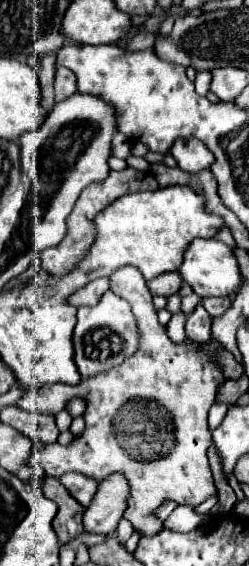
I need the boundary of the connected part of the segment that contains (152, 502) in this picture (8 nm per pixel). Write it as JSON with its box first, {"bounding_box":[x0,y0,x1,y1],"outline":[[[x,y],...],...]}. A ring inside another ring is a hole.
{"bounding_box":[18,266,226,536],"outline":[[[124,266],[116,270],[110,276],[110,290],[132,306],[132,314],[138,322],[138,350],[120,366],[82,378],[76,386],[52,384],[50,388],[38,388],[18,400],[18,406],[34,414],[56,414],[70,398],[86,398],[86,430],[66,448],[46,446],[40,454],[32,456],[30,464],[40,466],[46,476],[52,478],[60,478],[66,472],[80,472],[102,482],[102,478],[114,472],[126,474],[132,486],[132,498],[124,518],[128,518],[144,536],[150,536],[150,532],[158,532],[162,526],[154,516],[162,502],[174,500],[176,504],[196,508],[214,494],[214,480],[206,456],[212,436],[206,418],[214,404],[216,388],[226,378],[210,356],[210,352],[220,348],[218,342],[212,340],[210,344],[204,344],[202,352],[198,352],[198,344],[190,340],[184,340],[182,344],[170,342],[166,328],[158,324],[146,280],[136,268]],[[152,402],[162,406],[170,416],[142,414],[140,406]]]}

